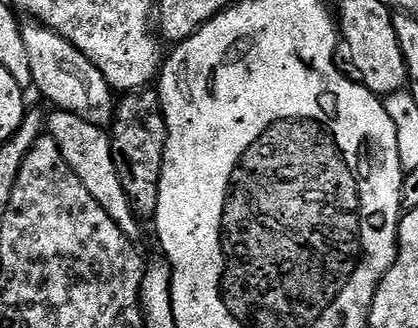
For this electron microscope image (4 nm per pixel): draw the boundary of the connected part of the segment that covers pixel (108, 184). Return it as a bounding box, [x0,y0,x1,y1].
[46,110,144,242]

